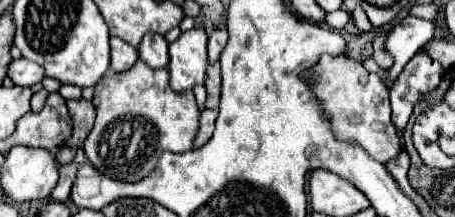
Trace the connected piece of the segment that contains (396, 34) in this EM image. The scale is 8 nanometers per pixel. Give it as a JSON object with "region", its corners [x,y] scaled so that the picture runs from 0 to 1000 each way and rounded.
{"region":[[[886,78],[855,143],[842,226],[864,263],[864,300],[853,332],[862,378],[886,327],[895,281],[952,171],[952,143],[956,143],[956,115],[921,78]]]}

